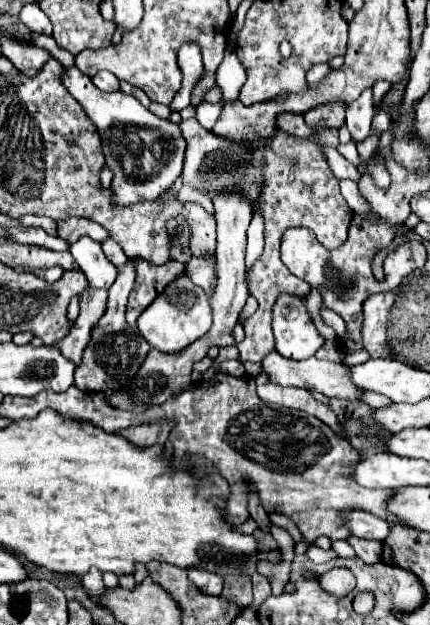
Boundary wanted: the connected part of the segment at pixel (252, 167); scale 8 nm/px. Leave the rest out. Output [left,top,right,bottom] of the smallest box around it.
[180,119,352,363]

